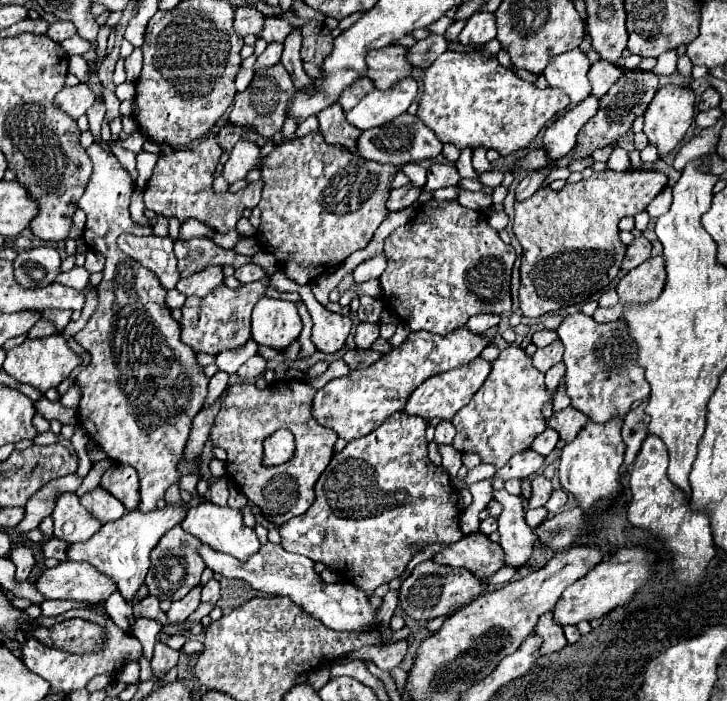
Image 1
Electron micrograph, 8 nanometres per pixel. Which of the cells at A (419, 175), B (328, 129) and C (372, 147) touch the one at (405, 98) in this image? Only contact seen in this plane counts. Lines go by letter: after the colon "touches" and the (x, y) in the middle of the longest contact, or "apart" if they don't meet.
A: apart
B: touches (351, 124)
C: touches (385, 123)

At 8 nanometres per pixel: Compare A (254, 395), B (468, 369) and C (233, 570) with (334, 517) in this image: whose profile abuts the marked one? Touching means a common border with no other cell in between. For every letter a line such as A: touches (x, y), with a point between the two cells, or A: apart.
A: touches (313, 491)
B: touches (414, 415)
C: touches (297, 553)

